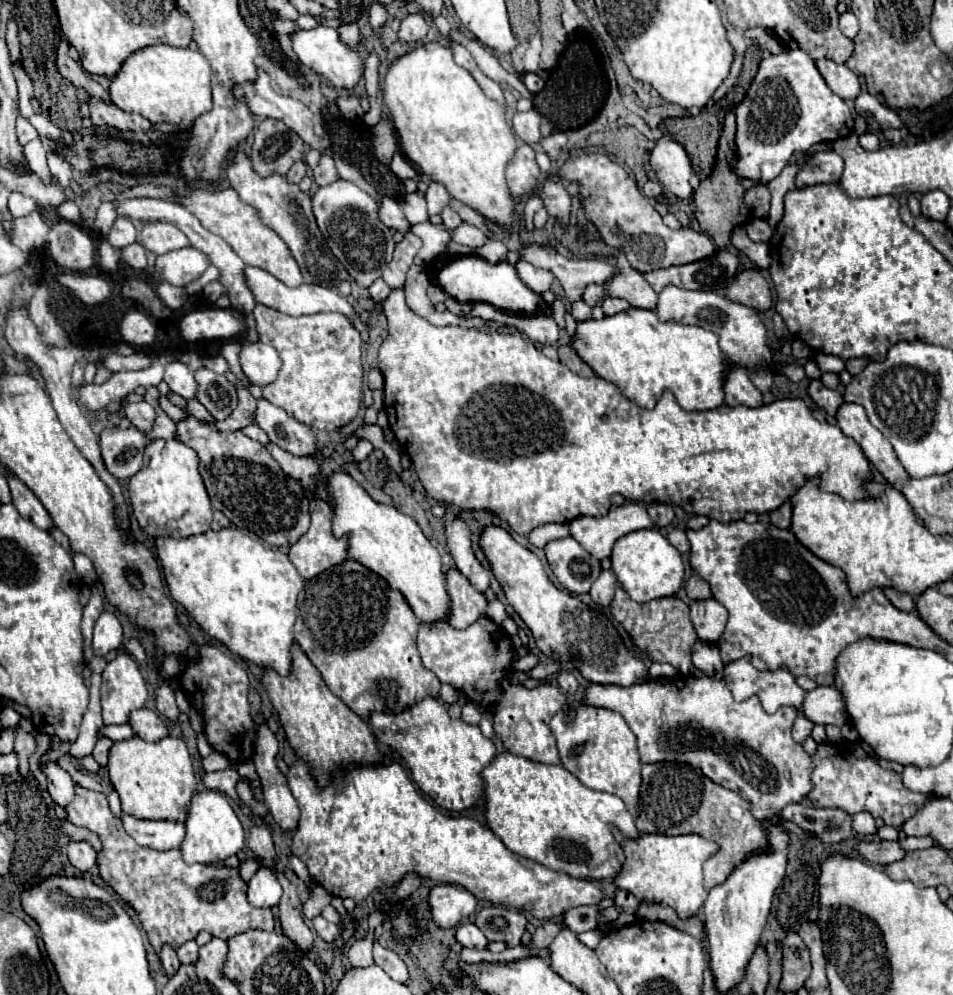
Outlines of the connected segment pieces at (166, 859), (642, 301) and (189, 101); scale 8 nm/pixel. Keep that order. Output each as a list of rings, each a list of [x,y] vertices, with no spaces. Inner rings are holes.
[[[76,785],[76,797],[66,807],[70,823],[86,827],[100,835],[104,845],[98,855],[98,869],[102,879],[134,907],[148,941],[156,955],[164,945],[178,949],[184,941],[194,939],[200,931],[214,933],[214,937],[228,939],[248,929],[274,931],[274,913],[270,909],[256,909],[246,899],[246,883],[238,867],[220,865],[188,865],[180,849],[154,851],[140,847],[120,825],[108,807],[102,793]]]
[[[622,251],[616,257],[616,265],[620,267],[620,273],[612,279],[612,285],[608,283],[608,295],[618,297],[618,299],[626,299],[636,309],[654,311],[658,295],[646,283],[646,279],[628,265],[628,259],[624,257]]]
[[[150,45],[134,51],[112,77],[110,101],[126,113],[138,113],[152,123],[190,125],[198,115],[212,109],[210,65],[200,51],[188,47]]]

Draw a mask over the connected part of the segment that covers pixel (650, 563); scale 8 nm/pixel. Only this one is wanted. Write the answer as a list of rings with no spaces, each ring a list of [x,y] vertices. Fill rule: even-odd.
[[[640,529],[620,537],[612,549],[612,571],[630,599],[646,603],[658,597],[674,597],[684,581],[684,563],[680,551],[658,531]]]

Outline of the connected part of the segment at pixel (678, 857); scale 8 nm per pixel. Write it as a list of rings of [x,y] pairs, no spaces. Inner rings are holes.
[[[614,825],[612,833],[618,845],[624,849],[624,865],[614,877],[618,889],[630,891],[638,901],[656,901],[660,905],[672,907],[680,919],[688,919],[698,913],[706,901],[706,889],[702,885],[702,863],[718,851],[714,841],[708,841],[700,835],[658,835],[658,833],[640,833],[640,837],[624,837]]]

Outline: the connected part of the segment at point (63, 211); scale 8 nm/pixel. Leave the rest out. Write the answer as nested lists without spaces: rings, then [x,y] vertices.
[[[68,199],[68,201],[64,201],[62,205],[58,205],[58,213],[60,213],[60,217],[62,217],[62,219],[72,221],[72,223],[74,223],[74,221],[76,221],[76,223],[80,223],[80,219],[82,219],[82,217],[80,217],[78,207],[76,207],[76,205],[74,205],[74,201],[70,201],[70,199]]]

